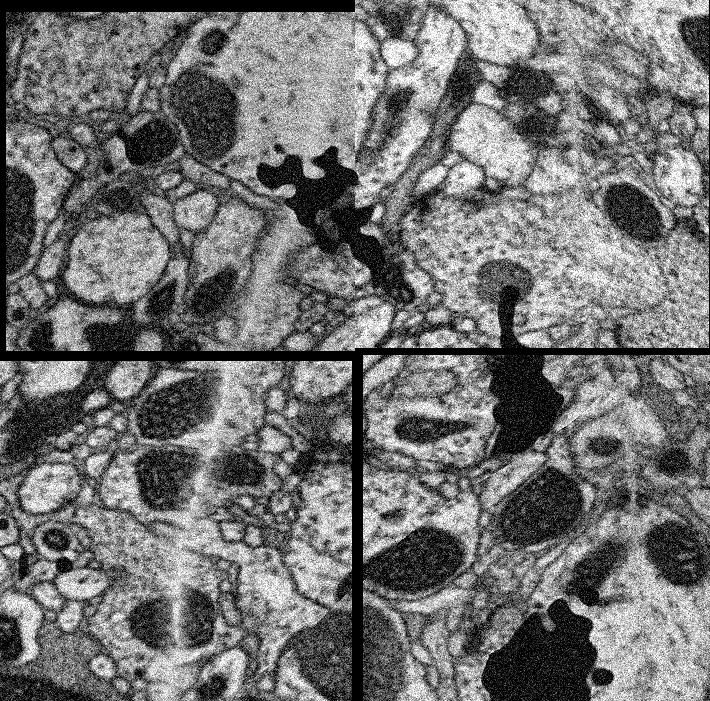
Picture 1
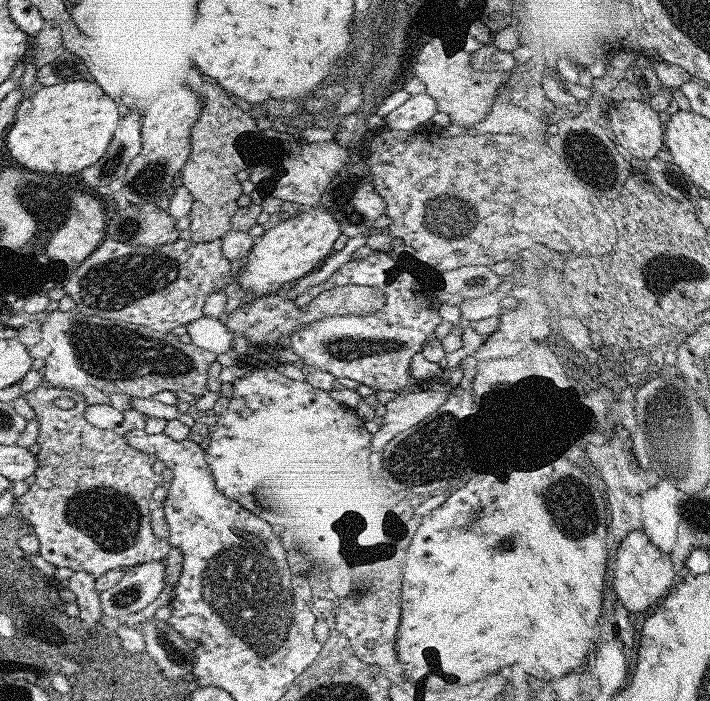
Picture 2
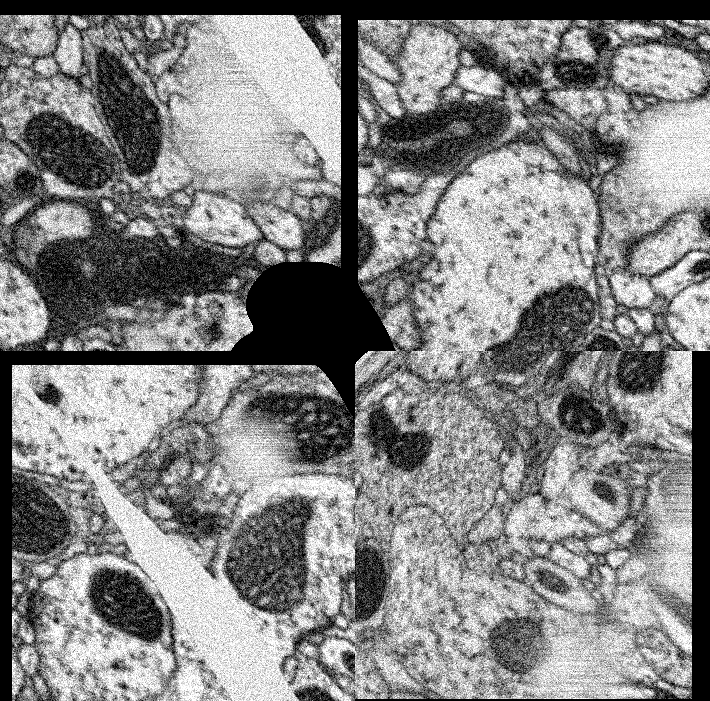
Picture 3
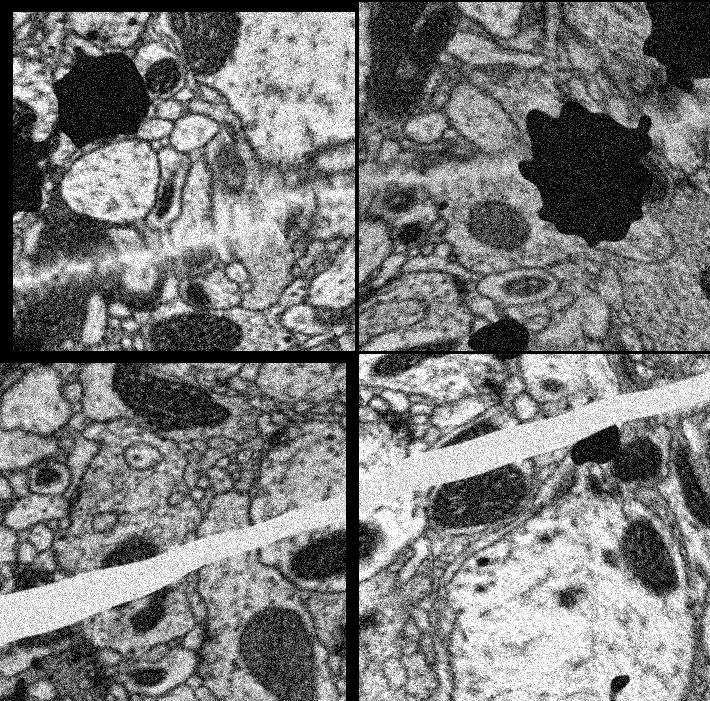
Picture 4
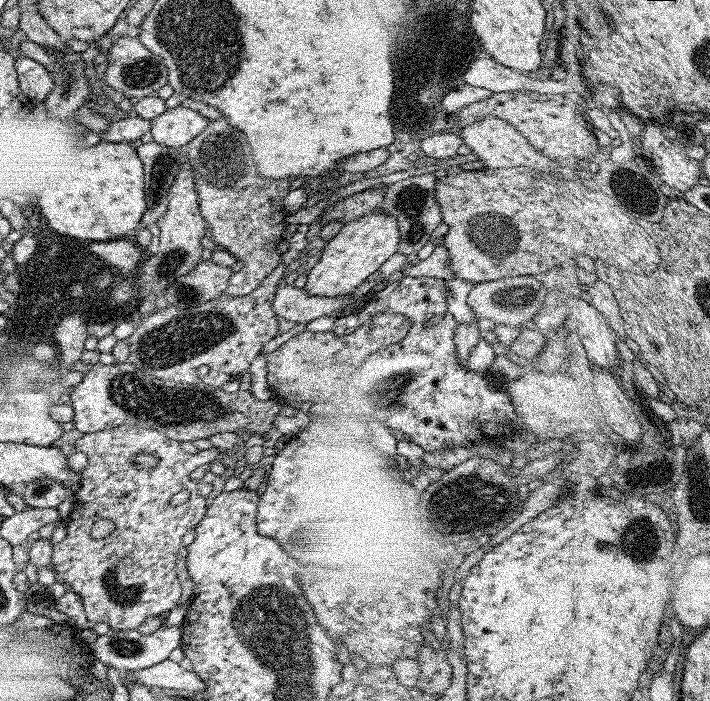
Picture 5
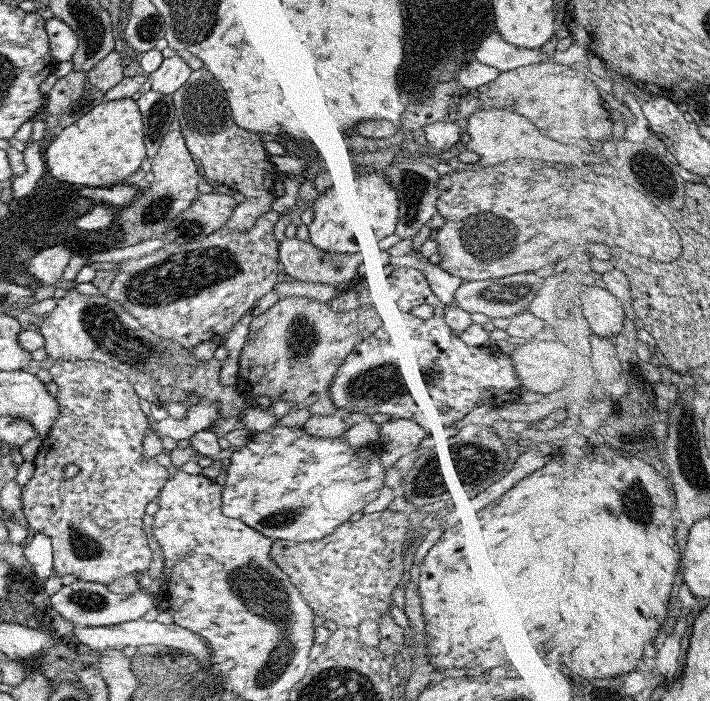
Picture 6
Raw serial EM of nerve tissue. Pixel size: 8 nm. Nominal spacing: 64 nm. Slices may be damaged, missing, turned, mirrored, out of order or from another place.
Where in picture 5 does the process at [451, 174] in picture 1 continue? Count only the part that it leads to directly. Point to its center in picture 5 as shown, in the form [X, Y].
[441, 146]

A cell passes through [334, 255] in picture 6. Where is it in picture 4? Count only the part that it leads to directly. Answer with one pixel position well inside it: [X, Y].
[299, 317]

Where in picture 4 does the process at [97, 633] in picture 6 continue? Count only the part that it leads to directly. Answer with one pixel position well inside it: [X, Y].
[179, 699]

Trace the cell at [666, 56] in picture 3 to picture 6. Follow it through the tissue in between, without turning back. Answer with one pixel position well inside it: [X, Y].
[369, 209]

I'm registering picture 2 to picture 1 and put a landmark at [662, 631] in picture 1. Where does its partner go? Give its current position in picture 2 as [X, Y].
[543, 584]

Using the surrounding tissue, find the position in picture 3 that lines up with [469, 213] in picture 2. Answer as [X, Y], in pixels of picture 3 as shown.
[498, 637]

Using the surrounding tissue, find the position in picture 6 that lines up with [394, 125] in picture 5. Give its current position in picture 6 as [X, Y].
[401, 97]

